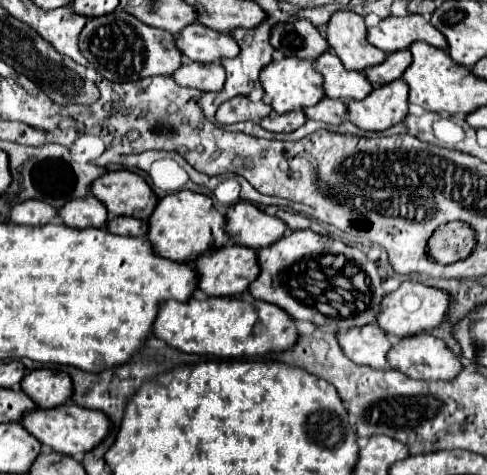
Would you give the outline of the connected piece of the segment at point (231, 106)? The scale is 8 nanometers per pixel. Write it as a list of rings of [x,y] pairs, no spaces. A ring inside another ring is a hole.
[[[233,97],[225,103],[221,103],[221,107],[217,109],[217,121],[227,125],[227,123],[239,123],[239,121],[255,121],[259,123],[259,119],[267,117],[271,113],[271,107],[263,101],[259,103],[251,103],[247,97]]]

